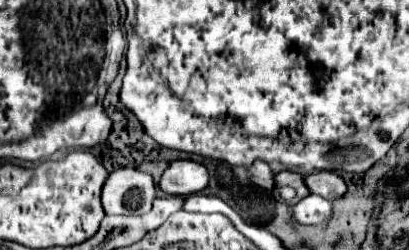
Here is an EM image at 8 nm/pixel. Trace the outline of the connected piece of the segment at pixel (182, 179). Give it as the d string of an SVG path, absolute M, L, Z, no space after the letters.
M173 161L161 177L159 187L169 195L193 195L207 187L209 173L197 161Z

